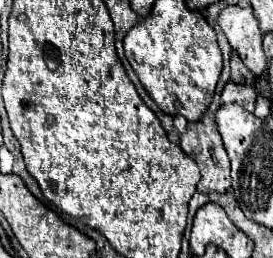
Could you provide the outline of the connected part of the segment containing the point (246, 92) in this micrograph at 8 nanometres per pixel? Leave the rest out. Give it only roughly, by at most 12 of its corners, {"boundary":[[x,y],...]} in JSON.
{"boundary":[[227,83],[221,101],[253,111],[255,93],[249,85]]}

